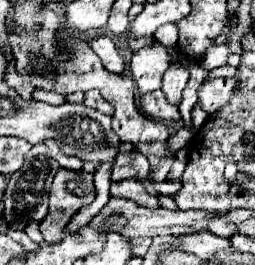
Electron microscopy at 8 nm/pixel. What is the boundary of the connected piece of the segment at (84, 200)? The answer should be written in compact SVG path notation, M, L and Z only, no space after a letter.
M60 169L54 177L50 191L50 209L44 221L40 223L40 231L46 243L58 243L70 219L84 207L90 205L96 197L92 173Z

